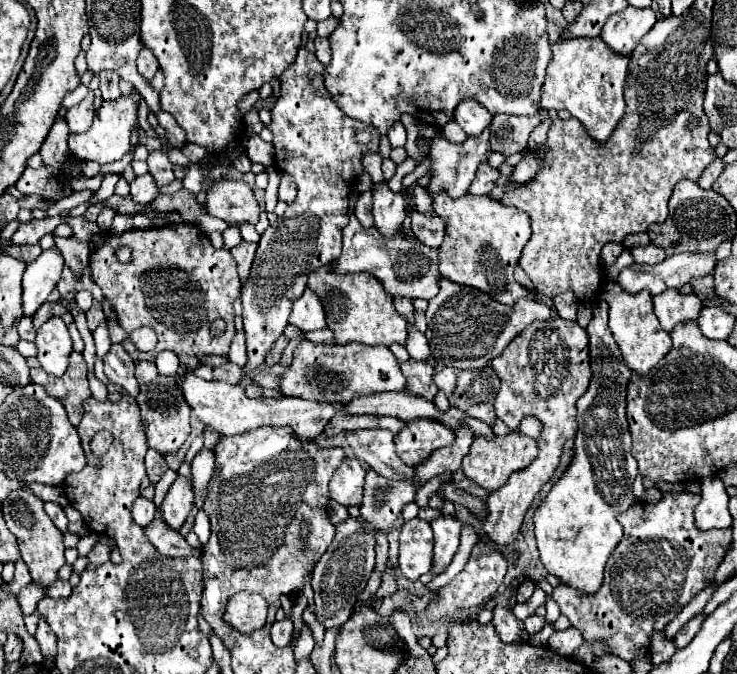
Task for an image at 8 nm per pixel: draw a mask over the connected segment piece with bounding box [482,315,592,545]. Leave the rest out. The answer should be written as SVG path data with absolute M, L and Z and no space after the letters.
M558 315L546 321L536 319L512 339L502 355L490 361L490 367L500 377L500 389L494 401L496 415L508 427L518 427L528 415L534 415L542 423L538 457L530 463L530 469L526 467L514 473L510 481L498 489L498 493L490 493L486 501L490 513L486 521L482 521L482 529L492 543L510 545L516 541L522 519L534 497L558 467L564 443L576 435L576 401L586 393L592 379L588 333L576 321L562 319Z

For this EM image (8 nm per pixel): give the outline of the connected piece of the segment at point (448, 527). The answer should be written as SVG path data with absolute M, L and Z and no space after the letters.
M440 515L438 519L430 523L430 527L434 531L434 557L432 557L432 571L420 577L424 585L432 581L436 575L446 571L460 543L460 521L458 519Z

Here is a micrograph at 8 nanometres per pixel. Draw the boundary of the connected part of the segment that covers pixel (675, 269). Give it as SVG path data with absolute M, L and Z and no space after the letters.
M680 253L666 257L658 265L632 265L626 267L618 285L622 285L628 293L638 293L648 289L652 295L658 295L666 289L680 289L690 283L694 277L704 277L714 271L716 255L714 253Z

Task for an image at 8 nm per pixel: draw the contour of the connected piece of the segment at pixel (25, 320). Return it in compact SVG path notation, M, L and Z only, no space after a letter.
M22 317L18 323L18 333L22 339L26 341L34 341L36 339L36 329L34 329L34 317Z

